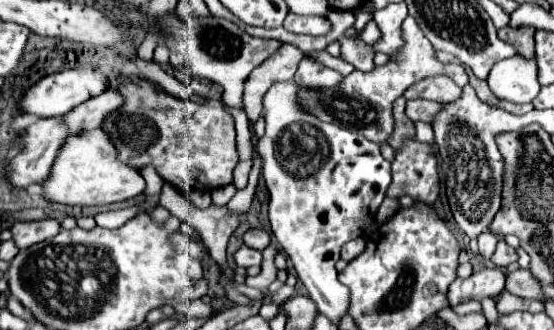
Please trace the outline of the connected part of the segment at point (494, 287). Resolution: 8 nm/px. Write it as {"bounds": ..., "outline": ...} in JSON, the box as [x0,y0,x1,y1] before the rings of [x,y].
{"bounds":[448,268,506,306],"outline":[[[484,268],[474,272],[470,278],[458,278],[448,288],[448,302],[456,306],[466,300],[492,298],[504,290],[506,272],[502,268]]]}

